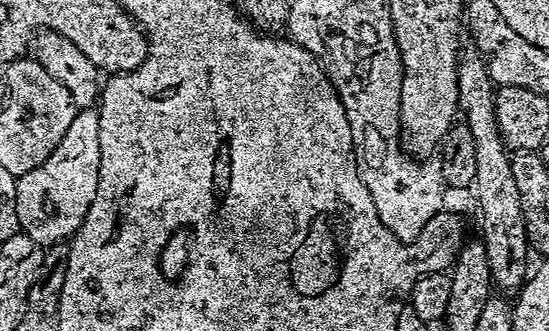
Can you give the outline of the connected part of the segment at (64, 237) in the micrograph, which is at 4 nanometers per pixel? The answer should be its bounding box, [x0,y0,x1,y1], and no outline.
[16,108,100,247]

